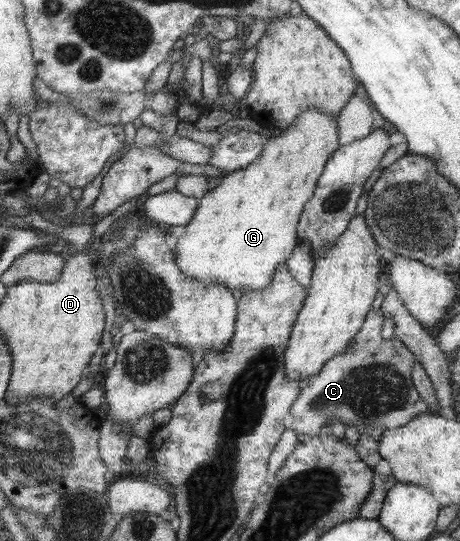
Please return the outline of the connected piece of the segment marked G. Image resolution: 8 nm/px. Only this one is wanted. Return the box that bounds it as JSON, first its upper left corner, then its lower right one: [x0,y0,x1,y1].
[175,106,338,293]

